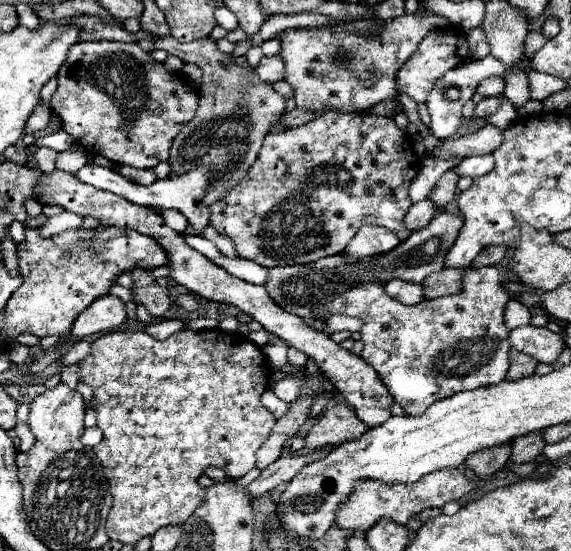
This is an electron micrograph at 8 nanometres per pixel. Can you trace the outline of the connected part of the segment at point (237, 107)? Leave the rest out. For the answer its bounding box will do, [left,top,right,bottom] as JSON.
[78,16,284,204]

